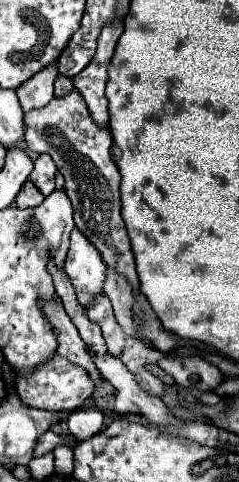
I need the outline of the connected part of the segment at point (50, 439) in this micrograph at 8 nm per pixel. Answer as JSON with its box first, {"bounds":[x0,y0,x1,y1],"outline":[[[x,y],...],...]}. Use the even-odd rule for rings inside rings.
{"bounds":[35,432,77,458],"outline":[[[45,432],[43,436],[39,436],[39,442],[37,442],[37,448],[35,448],[35,458],[39,458],[39,456],[43,456],[43,454],[47,454],[47,452],[51,452],[55,446],[59,446],[59,444],[67,444],[67,446],[75,446],[77,442],[73,442],[73,440],[65,440],[61,434],[55,434],[55,432]]]}

